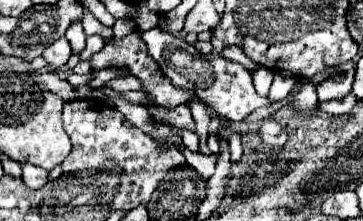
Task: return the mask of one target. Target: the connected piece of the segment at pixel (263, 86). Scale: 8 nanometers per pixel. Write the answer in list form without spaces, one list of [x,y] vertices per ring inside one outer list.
[[[259,67],[259,69],[253,73],[255,91],[257,91],[261,97],[267,97],[267,95],[269,95],[269,87],[271,87],[271,81],[273,81],[273,71],[271,71],[271,69]]]

